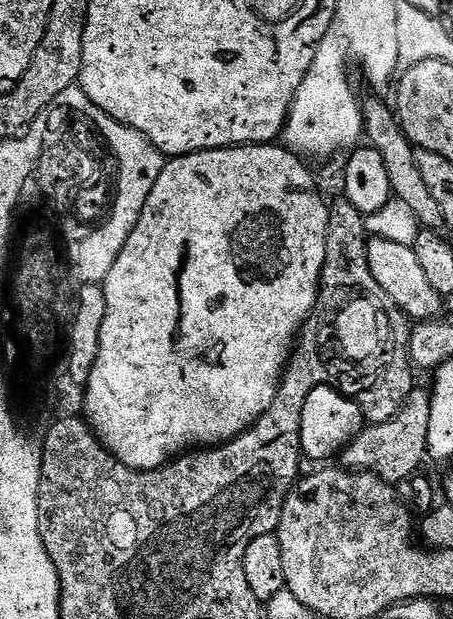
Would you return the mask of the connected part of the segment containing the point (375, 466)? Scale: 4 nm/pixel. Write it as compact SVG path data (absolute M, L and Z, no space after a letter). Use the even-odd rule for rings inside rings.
M416 388L404 400L400 412L390 420L374 425L363 425L359 434L346 445L340 455L340 462L345 469L374 474L377 478L391 484L405 483L414 474L419 473L422 457L427 457L428 451L428 420L430 419L429 389Z

